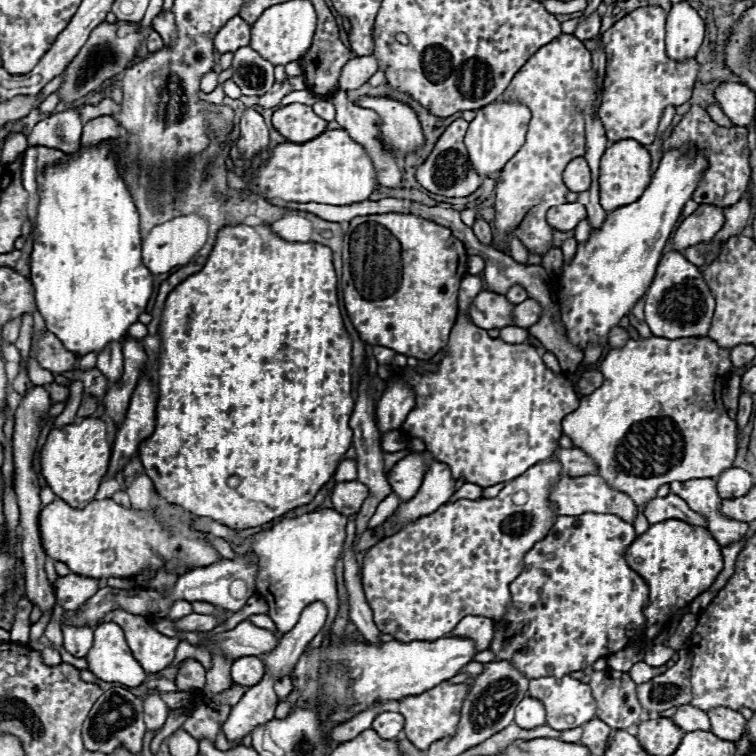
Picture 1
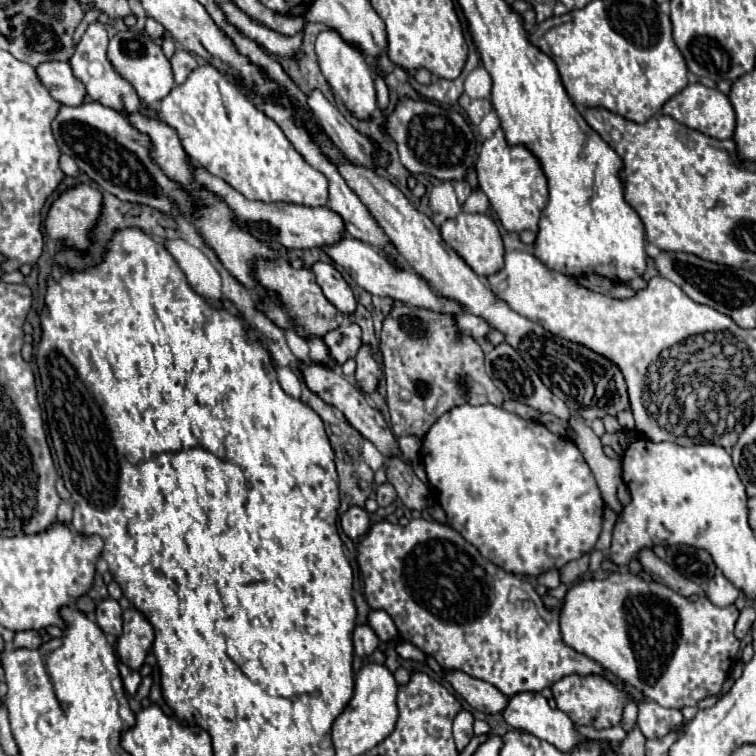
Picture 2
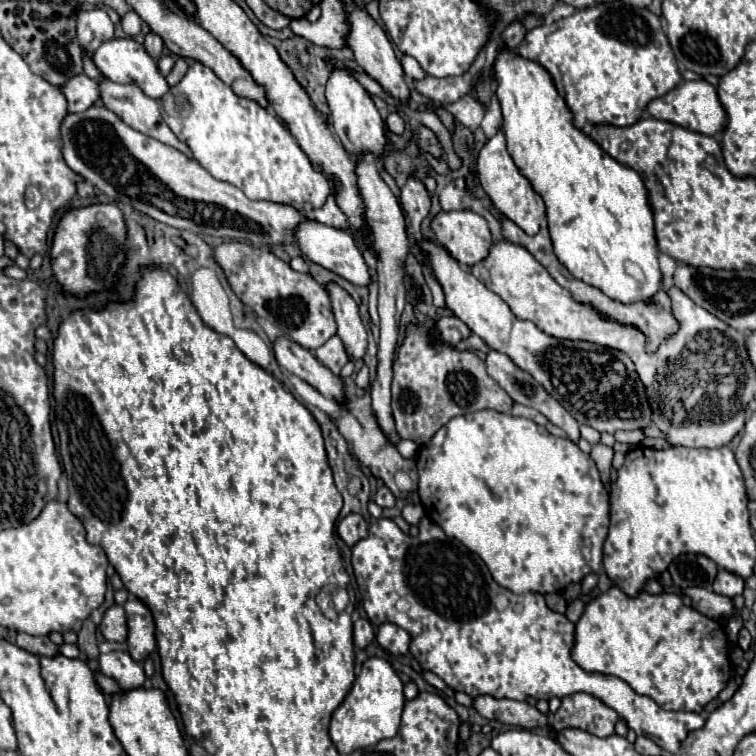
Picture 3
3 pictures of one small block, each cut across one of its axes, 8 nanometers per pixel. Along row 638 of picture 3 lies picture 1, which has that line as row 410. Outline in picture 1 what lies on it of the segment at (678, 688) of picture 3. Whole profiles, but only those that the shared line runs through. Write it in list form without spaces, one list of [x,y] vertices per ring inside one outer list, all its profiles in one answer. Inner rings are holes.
[[[658,336],[630,338],[622,348],[610,348],[600,364],[600,372],[604,374],[602,386],[584,396],[580,408],[562,420],[564,434],[574,440],[576,448],[582,448],[592,456],[598,474],[614,488],[626,492],[640,510],[656,496],[660,484],[720,476],[724,470],[732,468],[738,434],[736,420],[728,416],[720,396],[724,378],[734,368],[730,350],[732,348],[718,346],[708,336],[680,340]]]

